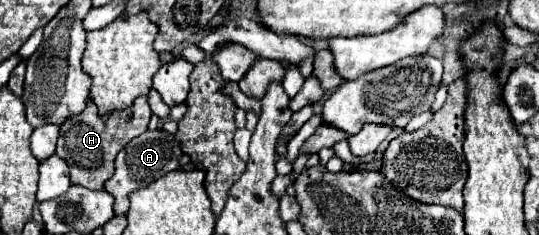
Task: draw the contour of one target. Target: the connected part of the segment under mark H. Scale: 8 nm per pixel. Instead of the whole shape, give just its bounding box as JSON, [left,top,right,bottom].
[56,97,152,189]

